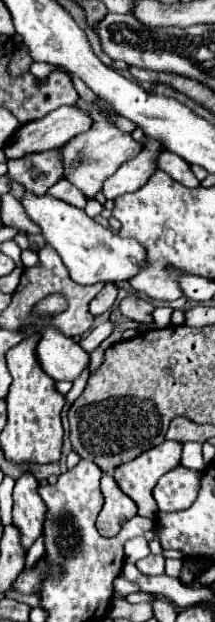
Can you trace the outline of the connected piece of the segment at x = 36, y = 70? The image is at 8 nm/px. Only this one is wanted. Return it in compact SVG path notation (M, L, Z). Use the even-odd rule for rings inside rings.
M33 62L33 64L30 67L30 72L39 79L46 78L49 74L51 74L53 71L57 70L58 67L54 67L51 64L44 63L44 62Z

